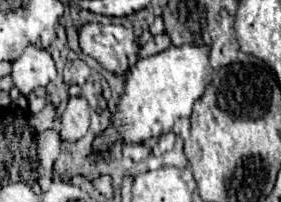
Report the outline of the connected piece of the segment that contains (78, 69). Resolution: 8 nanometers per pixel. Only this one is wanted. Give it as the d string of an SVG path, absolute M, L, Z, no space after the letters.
M69 60L67 64L65 64L65 70L63 70L63 74L65 74L65 82L67 84L83 84L85 80L87 80L87 76L89 76L89 66L83 62L83 60Z

